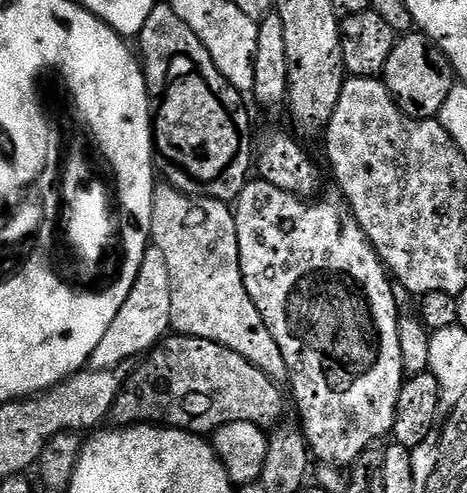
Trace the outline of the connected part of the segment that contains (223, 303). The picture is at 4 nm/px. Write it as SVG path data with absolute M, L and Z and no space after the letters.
M164 183L157 184L156 193L152 197L153 223L150 241L166 255L166 267L170 271L171 328L185 337L201 337L218 343L242 355L247 361L254 363L254 367L273 379L287 378L286 359L282 359L282 351L278 343L274 343L274 335L270 335L270 327L266 327L258 307L254 307L254 299L250 299L246 283L242 279L235 212L225 202L216 201L213 197L197 197L187 197Z

